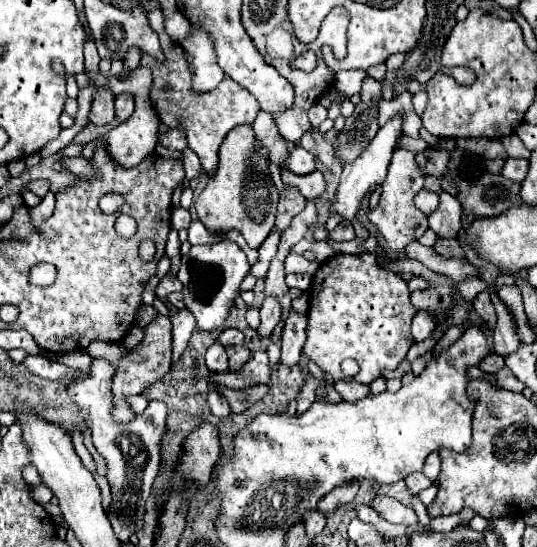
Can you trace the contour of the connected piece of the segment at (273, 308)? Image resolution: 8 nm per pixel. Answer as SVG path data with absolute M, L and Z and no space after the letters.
M266 298L262 308L260 308L260 326L258 326L258 338L264 340L264 338L270 338L274 326L278 324L280 320L280 304L274 300L274 298Z

